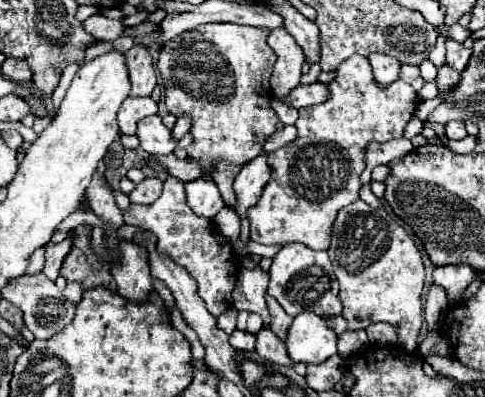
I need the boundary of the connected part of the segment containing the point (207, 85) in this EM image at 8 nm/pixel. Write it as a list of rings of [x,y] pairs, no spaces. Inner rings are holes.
[[[230,22],[204,24],[172,40],[166,40],[158,60],[158,70],[166,86],[164,94],[166,94],[168,112],[174,114],[176,118],[186,114],[192,120],[190,134],[194,142],[190,148],[186,148],[186,152],[190,158],[194,158],[200,164],[204,172],[202,176],[210,178],[218,186],[224,204],[230,208],[236,206],[236,192],[232,188],[234,178],[238,176],[238,172],[248,160],[256,158],[262,152],[264,142],[276,132],[276,124],[278,124],[278,114],[270,106],[270,98],[272,98],[270,78],[278,56],[268,46],[266,42],[268,36],[270,36],[268,28],[240,26]]]

